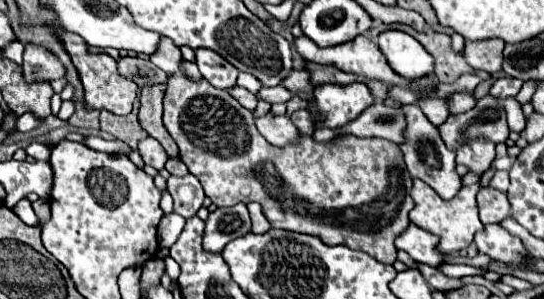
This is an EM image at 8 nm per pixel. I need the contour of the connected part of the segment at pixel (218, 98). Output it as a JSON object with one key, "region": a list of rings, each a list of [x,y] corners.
{"region":[[[160,37],[156,53],[150,60],[168,75],[164,95],[164,127],[180,149],[180,159],[188,171],[196,175],[204,187],[204,193],[216,207],[232,207],[240,201],[256,201],[262,205],[264,215],[272,227],[308,233],[320,237],[326,245],[346,245],[350,249],[366,251],[380,263],[396,261],[396,235],[408,227],[408,211],[414,201],[410,199],[412,177],[404,165],[398,145],[384,139],[360,139],[344,135],[338,143],[316,143],[310,137],[300,137],[300,143],[274,147],[256,129],[254,115],[244,109],[228,91],[214,89],[206,79],[190,81],[180,68],[180,48],[168,37]]]}

